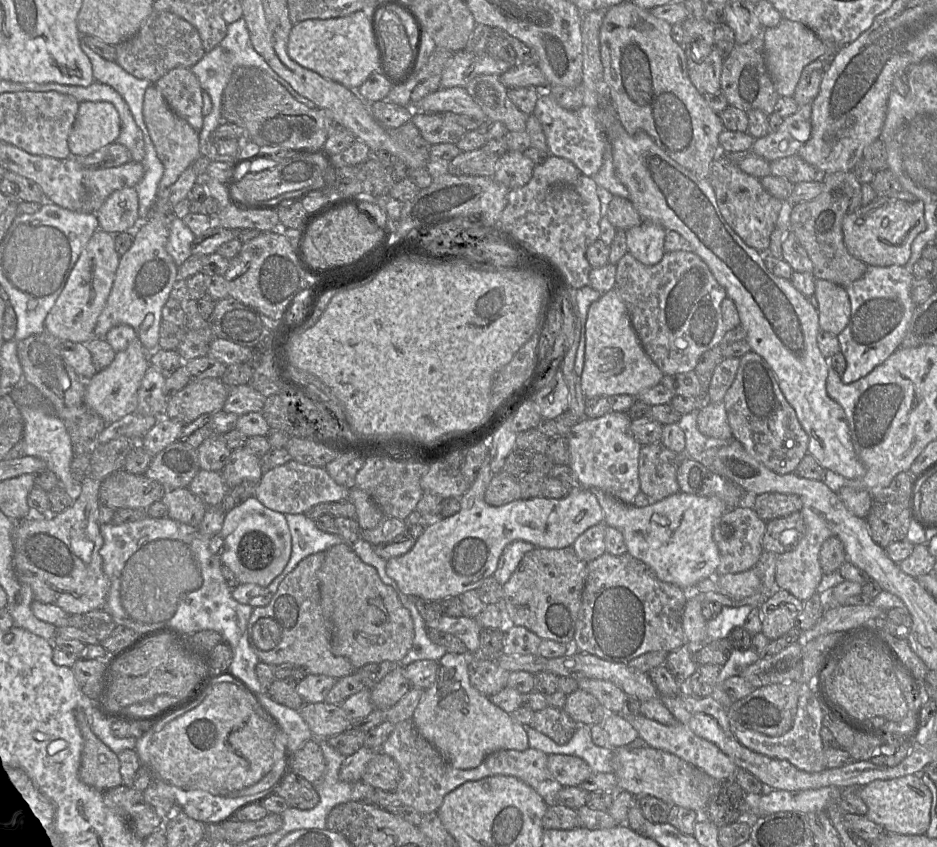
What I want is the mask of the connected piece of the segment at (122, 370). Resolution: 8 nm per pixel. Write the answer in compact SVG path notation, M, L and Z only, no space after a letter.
M138 337L133 340L126 350L116 353L112 363L97 372L91 379L84 380L84 403L97 413L106 425L134 413L138 404L138 390L141 381L150 366L149 353L144 349Z

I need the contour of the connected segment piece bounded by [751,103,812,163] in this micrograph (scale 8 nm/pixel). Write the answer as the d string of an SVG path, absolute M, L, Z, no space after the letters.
M812 103L784 118L775 132L755 139L751 150L769 163L797 154L811 136Z

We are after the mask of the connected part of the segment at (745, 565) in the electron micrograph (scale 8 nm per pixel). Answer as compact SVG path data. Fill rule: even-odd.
M742 504L724 513L713 529L713 539L720 554L716 575L736 574L753 569L763 552L762 538L766 525L767 522L749 505Z

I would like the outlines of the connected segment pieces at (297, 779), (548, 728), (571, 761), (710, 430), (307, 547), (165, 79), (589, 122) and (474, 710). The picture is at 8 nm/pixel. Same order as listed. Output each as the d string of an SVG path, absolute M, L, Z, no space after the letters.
M288 772L277 785L274 793L281 796L288 807L308 810L314 808L319 802L319 795L315 787L302 776Z
M547 706L534 712L529 726L555 743L565 744L571 739L579 725L563 709Z
M565 754L548 755L547 767L563 787L579 786L593 774L592 769L583 759Z
M705 402L698 409L697 425L699 431L711 438L730 439L730 428L724 402Z
M284 514L292 542L290 559L284 570L267 586L268 592L275 594L281 581L297 564L307 556L327 551L331 547L344 543L341 536L321 531L315 521L304 514Z
M190 68L170 70L156 83L171 110L187 121L197 132L203 126L203 89Z
M543 90L540 91L533 114L542 125L551 155L571 161L585 176L592 177L599 171L605 149L605 134L599 110L584 105L574 111L566 110L548 90Z
M449 652L441 657L436 680L424 690L422 699L411 718L418 732L442 754L451 766L461 770L478 767L487 756L500 750L524 751L529 748L525 727L471 685L468 674L470 657L469 653Z

